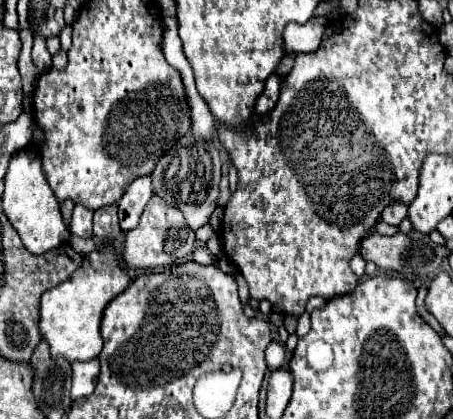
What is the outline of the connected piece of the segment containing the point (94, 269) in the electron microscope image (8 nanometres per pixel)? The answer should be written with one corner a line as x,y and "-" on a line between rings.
111,243
99,245
83,257
81,267
65,283
49,289
41,297
41,337
49,343
51,355
63,355
71,363
95,359
103,349
101,317
111,299
123,293
131,283
129,273
121,267
121,255

